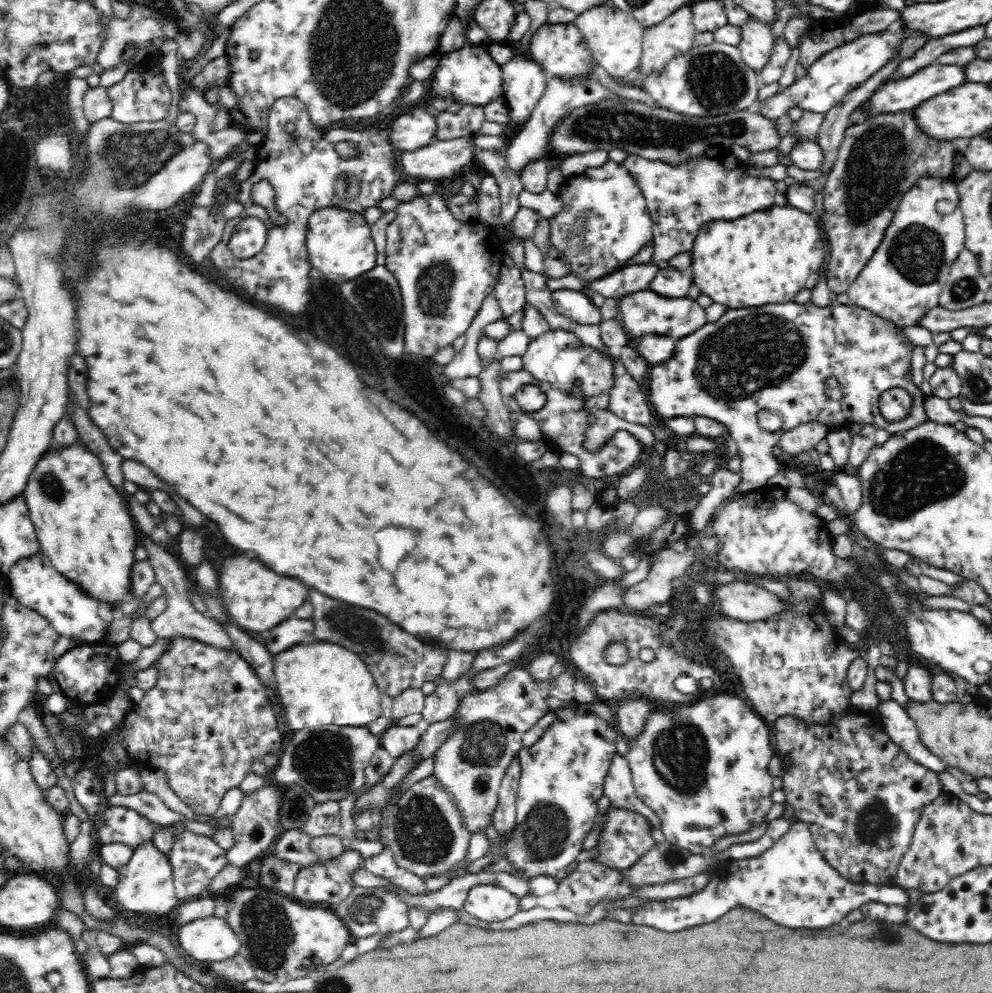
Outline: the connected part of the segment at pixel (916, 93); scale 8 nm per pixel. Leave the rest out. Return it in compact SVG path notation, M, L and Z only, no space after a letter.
M932 64L918 70L913 76L882 84L873 96L868 98L871 100L871 114L900 112L904 109L915 109L920 107L925 101L931 100L940 94L948 92L952 88L956 88L964 84L967 80L967 68L964 66L954 66L946 64Z

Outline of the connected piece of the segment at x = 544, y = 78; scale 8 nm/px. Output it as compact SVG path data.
M515 56L515 58L501 67L503 74L503 83L501 92L504 93L505 107L509 111L509 122L514 126L524 124L538 105L540 98L544 95L549 76L530 56Z

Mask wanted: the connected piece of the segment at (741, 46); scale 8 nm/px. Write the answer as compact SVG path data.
M748 17L747 21L739 28L742 31L740 33L742 38L736 48L748 67L759 73L770 58L776 38L770 28L756 17Z

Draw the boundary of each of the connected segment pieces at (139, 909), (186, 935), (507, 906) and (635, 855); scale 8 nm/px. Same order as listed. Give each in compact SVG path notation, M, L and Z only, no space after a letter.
M152 842L134 848L130 862L118 871L118 884L114 887L116 900L128 915L171 916L181 902L175 893L172 867L166 854L160 854Z
M215 915L184 923L177 936L186 954L199 962L230 958L241 946L241 939L227 919Z
M493 884L473 885L465 893L461 908L473 918L486 922L503 921L519 912L518 898Z
M612 805L604 814L600 814L598 822L600 822L600 830L598 830L598 844L594 846L592 852L593 860L606 868L624 871L657 844L652 836L649 820L634 808Z

